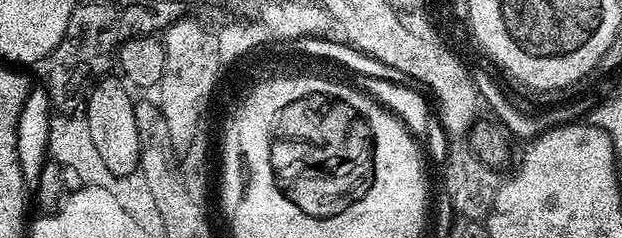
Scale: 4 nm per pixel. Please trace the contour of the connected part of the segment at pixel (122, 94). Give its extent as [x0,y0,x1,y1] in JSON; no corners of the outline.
[87,76,139,179]

